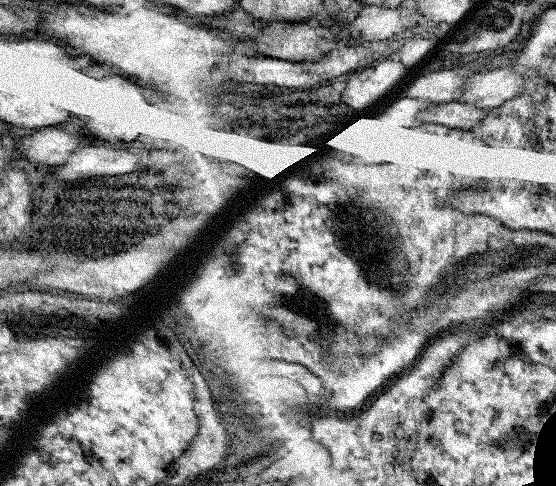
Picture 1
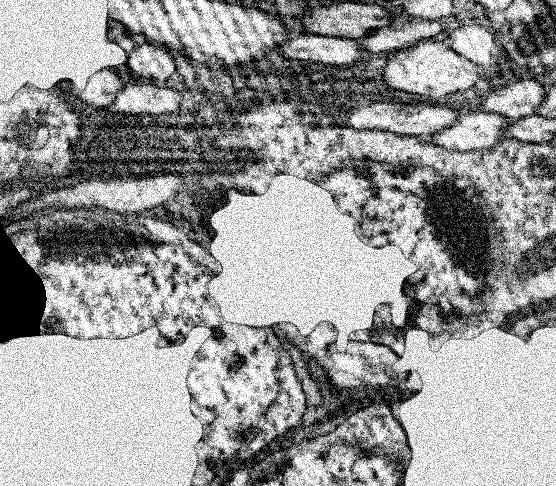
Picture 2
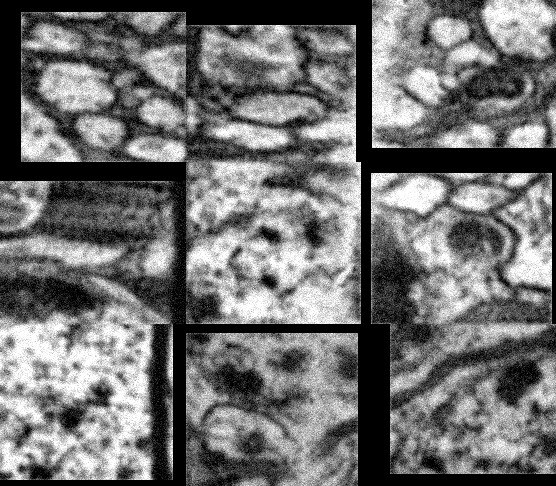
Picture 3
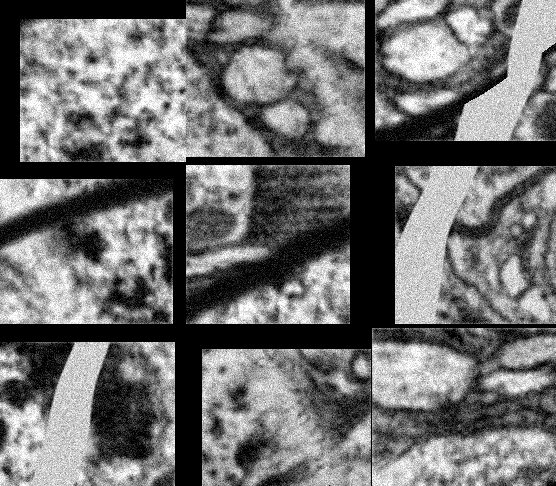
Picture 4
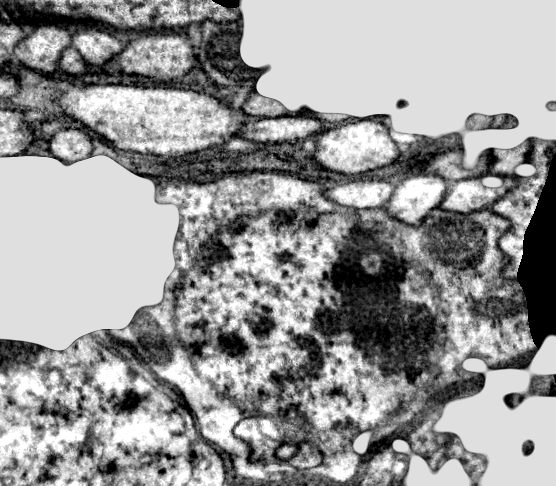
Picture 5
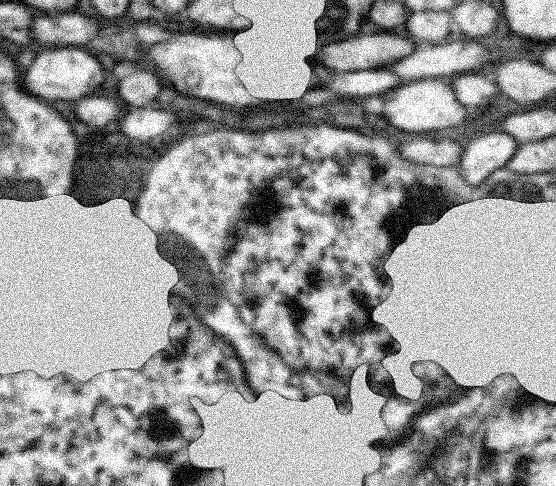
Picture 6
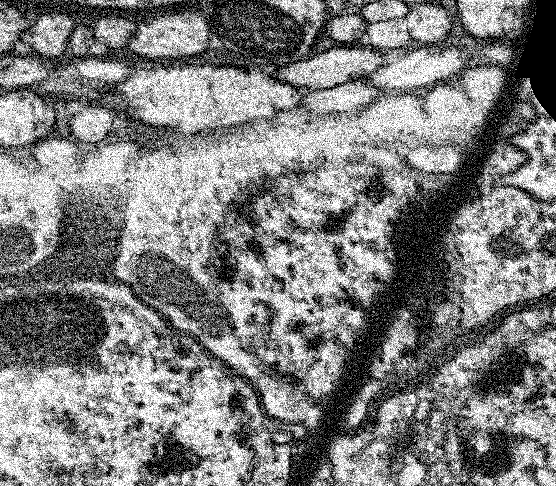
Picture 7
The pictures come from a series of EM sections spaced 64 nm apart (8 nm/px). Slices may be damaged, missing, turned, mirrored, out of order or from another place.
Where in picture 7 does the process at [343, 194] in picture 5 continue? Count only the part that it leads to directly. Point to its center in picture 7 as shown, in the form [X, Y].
[426, 160]

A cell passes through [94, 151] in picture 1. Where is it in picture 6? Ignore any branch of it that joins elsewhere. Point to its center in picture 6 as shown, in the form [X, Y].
[145, 124]

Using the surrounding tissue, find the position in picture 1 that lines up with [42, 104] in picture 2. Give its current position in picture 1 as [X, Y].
[3, 160]

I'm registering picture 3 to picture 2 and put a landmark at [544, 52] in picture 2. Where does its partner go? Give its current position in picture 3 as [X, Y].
[489, 98]

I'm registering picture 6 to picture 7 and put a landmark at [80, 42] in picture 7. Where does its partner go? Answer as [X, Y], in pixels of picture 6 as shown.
[145, 6]

